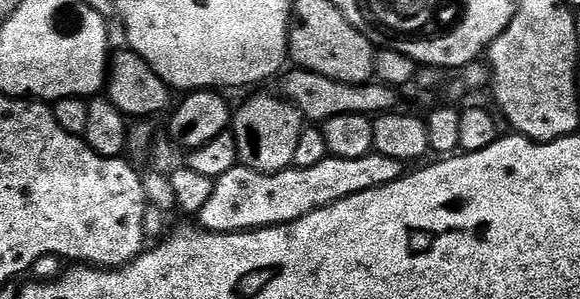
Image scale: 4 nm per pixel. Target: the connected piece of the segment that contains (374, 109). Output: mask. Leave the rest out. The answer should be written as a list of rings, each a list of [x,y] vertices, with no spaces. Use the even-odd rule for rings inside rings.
[[[294,68],[291,71],[291,74],[282,82],[281,97],[288,102],[293,102],[296,109],[302,111],[303,119],[309,120],[311,123],[321,124],[332,116],[344,116],[345,114],[367,116],[388,114],[397,107],[394,105],[398,102],[399,91],[395,87],[385,85],[377,80],[371,80],[364,86],[357,86],[325,78],[311,70]]]

